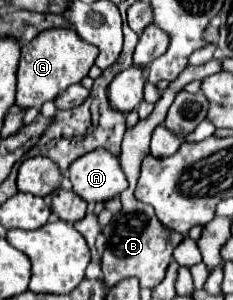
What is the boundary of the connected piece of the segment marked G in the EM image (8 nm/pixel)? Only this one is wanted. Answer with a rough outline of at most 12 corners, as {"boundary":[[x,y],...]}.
{"boundary":[[73,28],[21,48],[17,106],[41,108],[87,76],[97,48]]}

